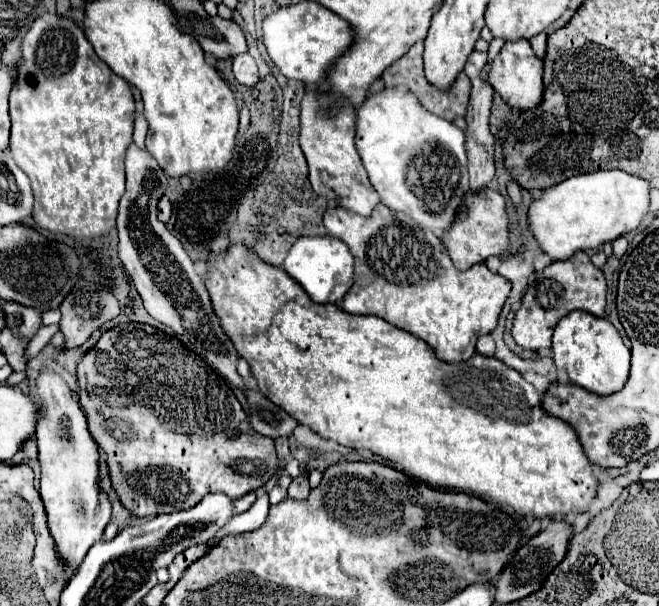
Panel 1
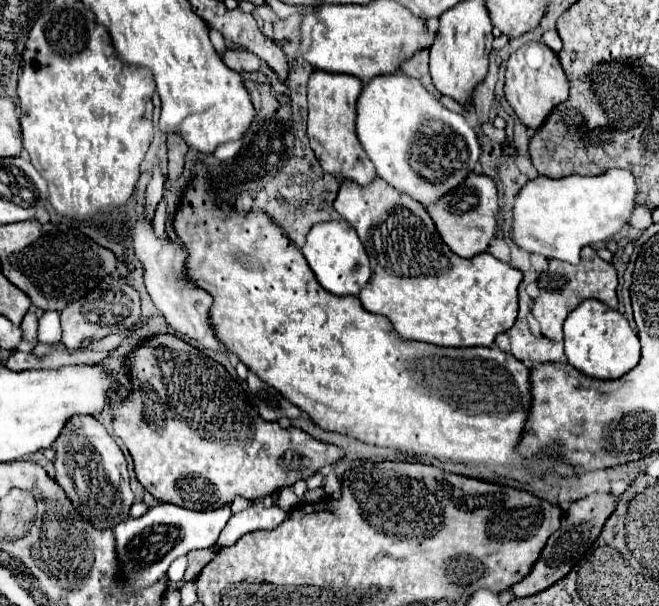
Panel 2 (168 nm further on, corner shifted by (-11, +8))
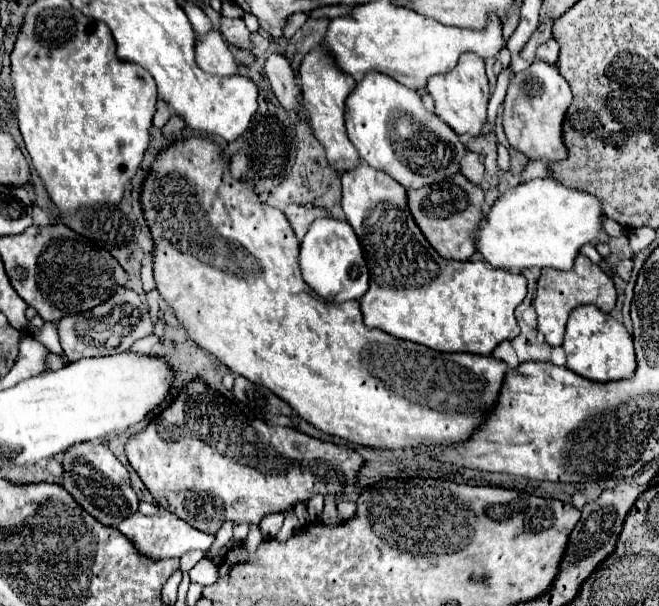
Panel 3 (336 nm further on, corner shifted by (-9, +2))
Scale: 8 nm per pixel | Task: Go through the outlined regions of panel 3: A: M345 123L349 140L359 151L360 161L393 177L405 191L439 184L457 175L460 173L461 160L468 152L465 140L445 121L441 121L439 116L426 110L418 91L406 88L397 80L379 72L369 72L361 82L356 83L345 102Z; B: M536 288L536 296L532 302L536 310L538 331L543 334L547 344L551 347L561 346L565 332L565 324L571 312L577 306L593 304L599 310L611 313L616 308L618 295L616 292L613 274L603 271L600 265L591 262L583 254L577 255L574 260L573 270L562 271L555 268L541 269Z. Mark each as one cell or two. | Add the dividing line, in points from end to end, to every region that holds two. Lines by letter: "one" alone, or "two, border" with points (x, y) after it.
A: one
B: one

